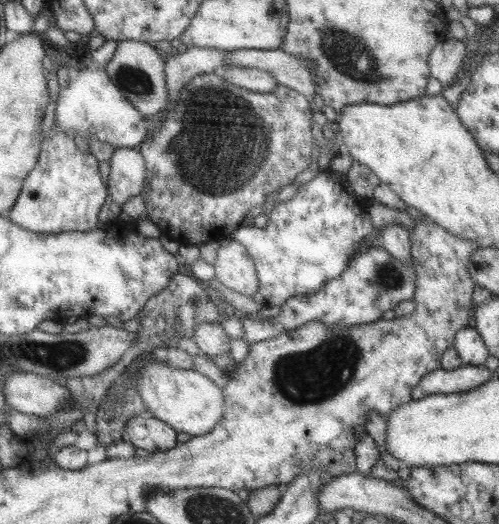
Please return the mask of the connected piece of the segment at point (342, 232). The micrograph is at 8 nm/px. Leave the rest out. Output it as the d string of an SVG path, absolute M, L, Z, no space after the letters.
M322 171L315 179L302 185L292 199L276 202L268 214L269 219L265 227L256 227L252 224L237 227L230 237L246 247L256 264L259 281L257 291L265 299L262 303L268 306L283 306L292 297L316 293L328 281L338 279L351 259L360 253L363 241L367 241L375 233L375 225L372 223L368 208L371 204L371 200L364 201L356 195L347 175Z

